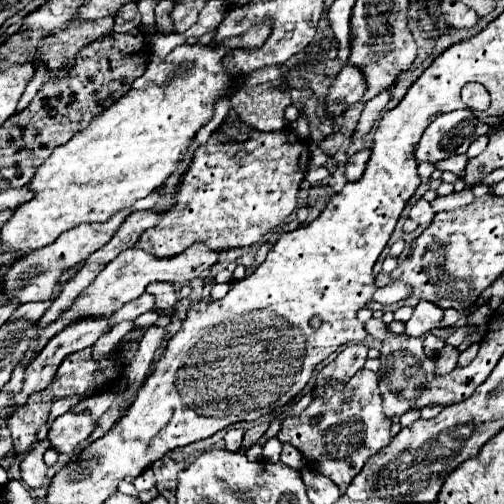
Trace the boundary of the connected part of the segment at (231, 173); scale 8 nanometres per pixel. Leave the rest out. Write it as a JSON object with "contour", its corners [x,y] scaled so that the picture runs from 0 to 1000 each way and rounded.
{"contour":[[[575,254],[560,266],[504,266],[488,290],[464,282],[460,294],[464,302],[437,302],[433,282],[413,282],[389,298],[377,337],[353,369],[353,409],[329,421],[306,456],[282,464],[274,492],[306,508],[337,508],[385,480],[409,480],[433,500],[500,488],[587,417],[615,302]]]}

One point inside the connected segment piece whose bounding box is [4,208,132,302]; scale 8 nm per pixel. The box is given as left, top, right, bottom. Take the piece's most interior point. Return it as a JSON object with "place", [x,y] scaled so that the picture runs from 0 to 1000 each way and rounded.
{"place":[63,554]}

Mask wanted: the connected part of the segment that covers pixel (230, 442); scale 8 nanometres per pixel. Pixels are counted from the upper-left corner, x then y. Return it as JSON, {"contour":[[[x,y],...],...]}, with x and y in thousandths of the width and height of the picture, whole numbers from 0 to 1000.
{"contour":[[[452,853],[448,865],[444,865],[444,873],[448,873],[448,889],[452,889],[456,897],[476,893],[480,873],[484,873],[484,861],[488,861],[488,853]]]}

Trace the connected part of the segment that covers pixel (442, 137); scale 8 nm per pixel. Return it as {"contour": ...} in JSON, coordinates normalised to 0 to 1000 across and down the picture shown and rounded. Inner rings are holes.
{"contour":[[[901,218],[869,230],[837,266],[825,290],[829,321],[869,321],[901,306],[925,306],[929,290],[956,266],[972,266],[972,250],[952,246],[937,218]]]}

